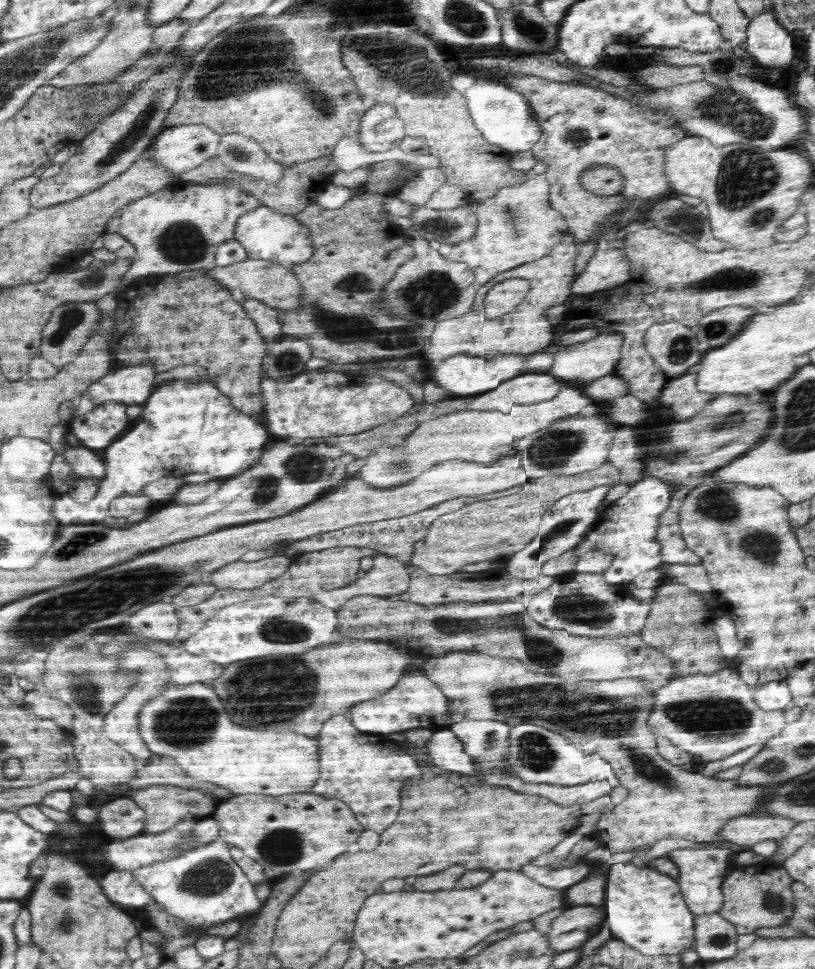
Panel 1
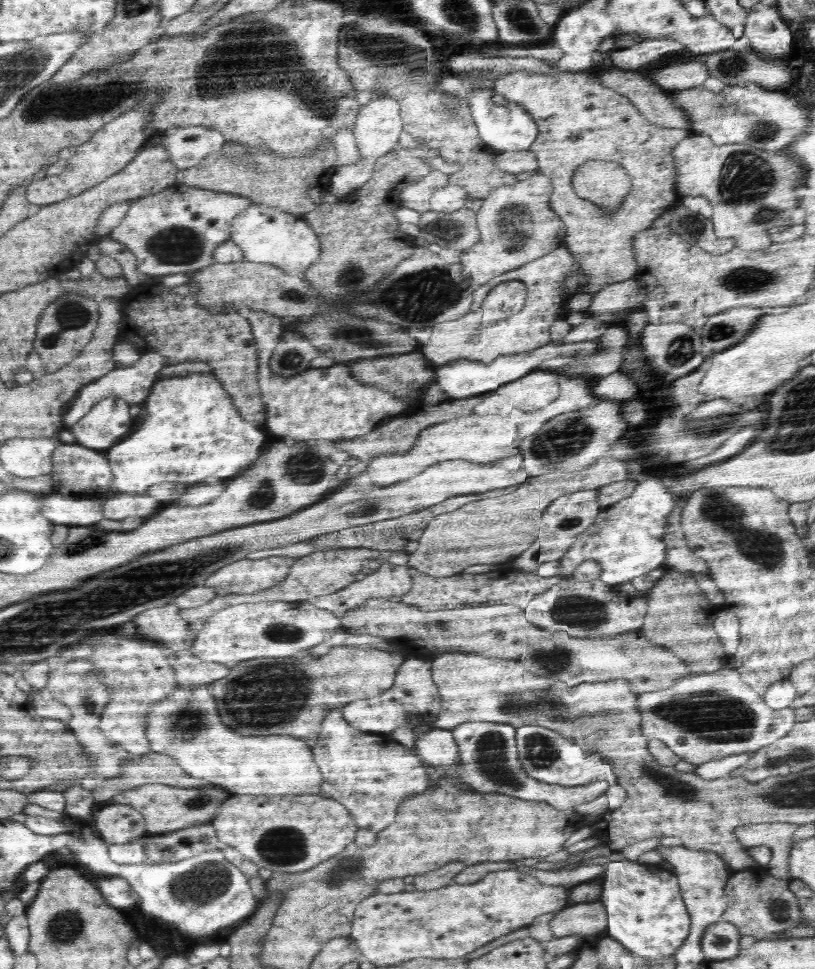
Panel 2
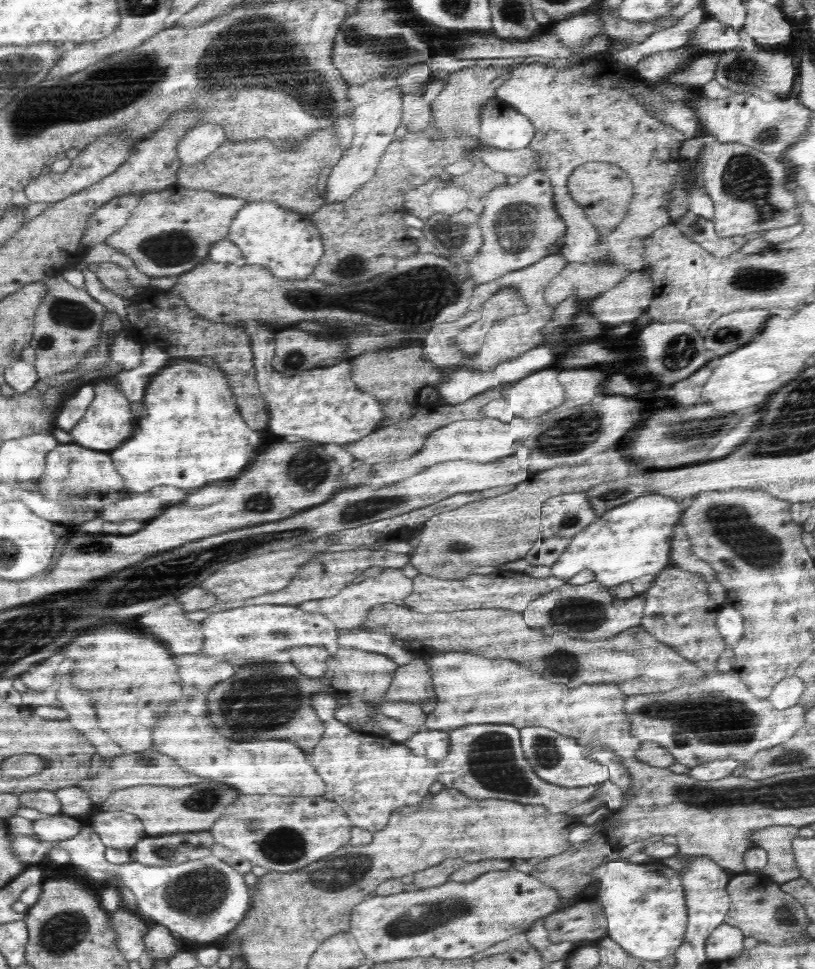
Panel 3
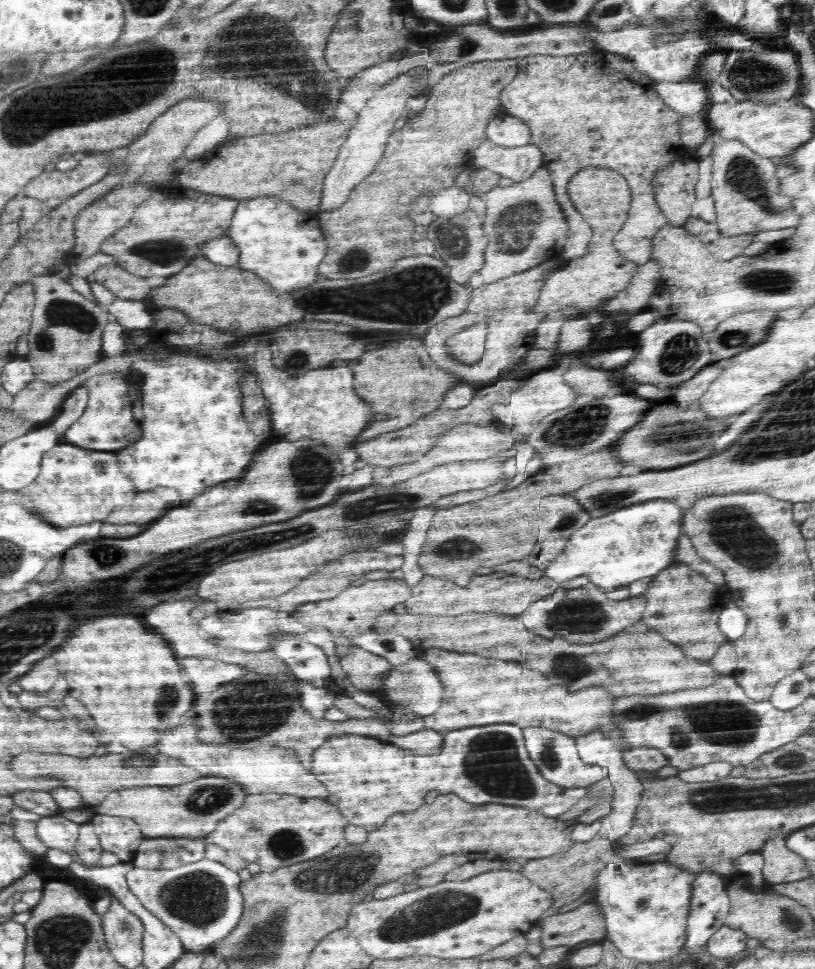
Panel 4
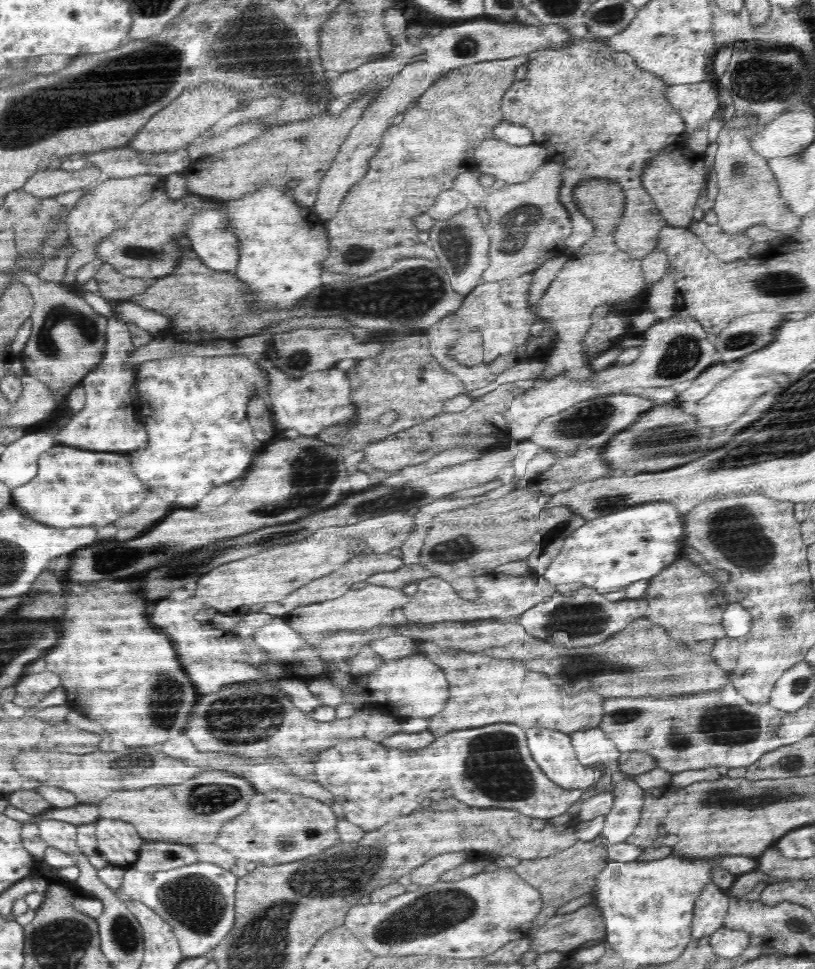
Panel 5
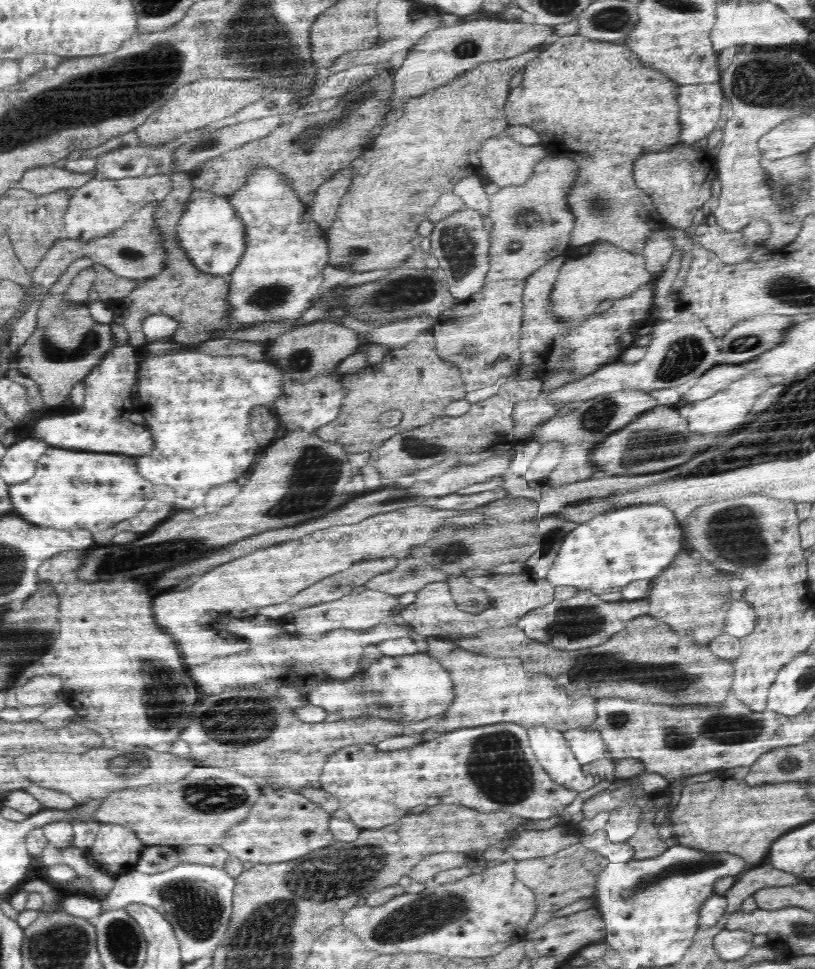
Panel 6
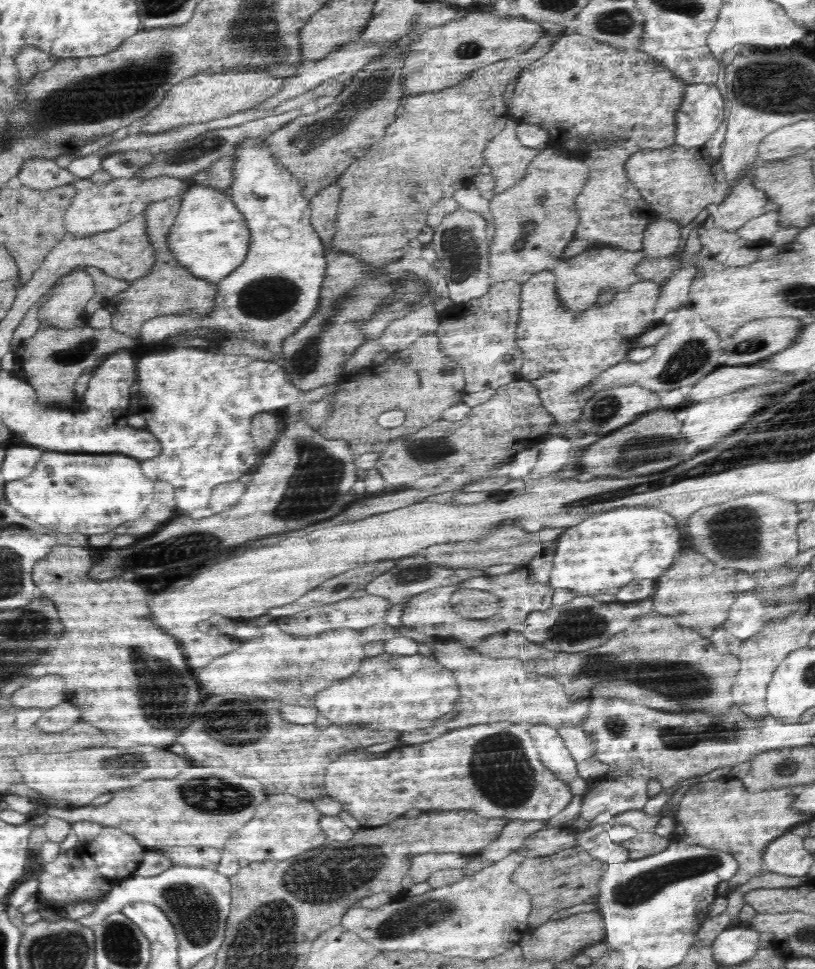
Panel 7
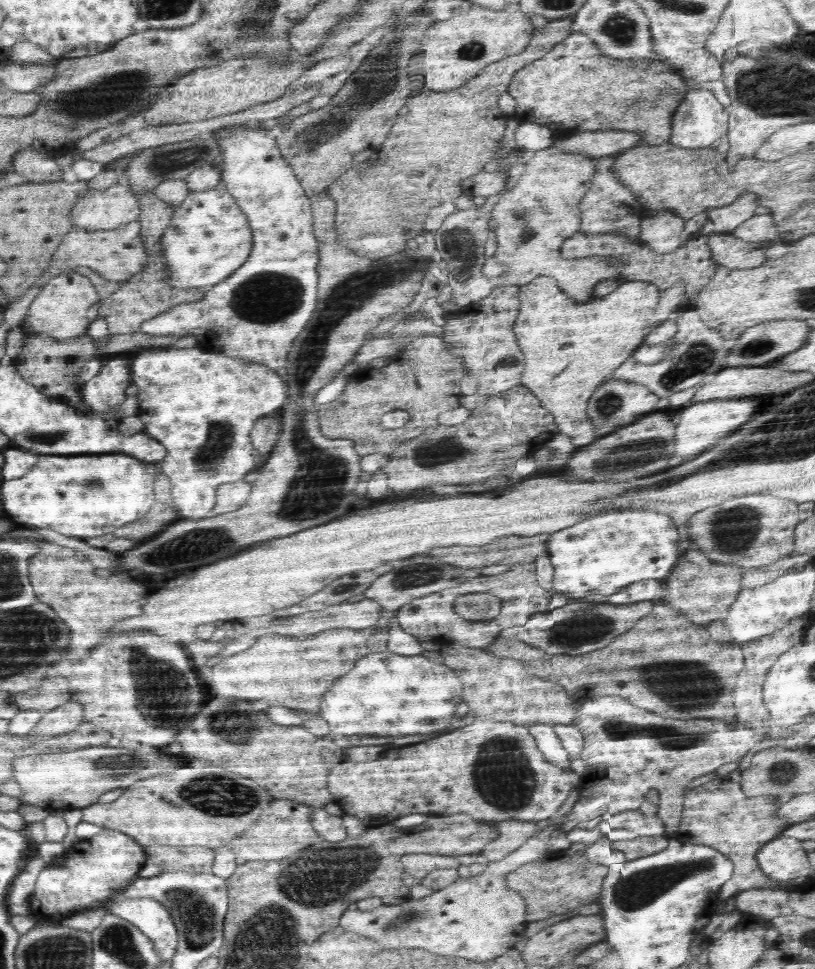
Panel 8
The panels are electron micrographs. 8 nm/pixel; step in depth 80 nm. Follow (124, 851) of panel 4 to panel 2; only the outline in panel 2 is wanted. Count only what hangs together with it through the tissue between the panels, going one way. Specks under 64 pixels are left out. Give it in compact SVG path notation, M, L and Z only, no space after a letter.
M122 804L100 805L93 817L94 828L107 846L127 844L140 836L148 835L144 826L144 817Z

